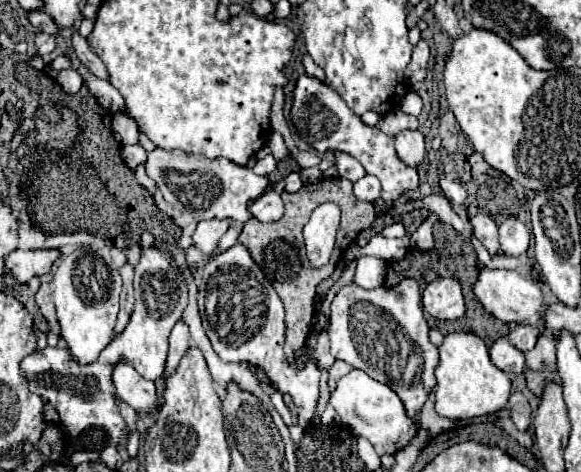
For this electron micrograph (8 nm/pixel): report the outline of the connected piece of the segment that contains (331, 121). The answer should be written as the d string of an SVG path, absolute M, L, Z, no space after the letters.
M301 75L297 79L297 87L295 87L291 119L293 119L301 139L305 139L315 151L319 151L319 153L325 153L325 151L349 153L365 167L367 173L375 175L383 187L381 197L377 201L381 207L391 207L397 197L403 197L409 191L417 191L417 187L419 187L417 167L407 165L405 161L399 161L399 155L395 153L393 137L385 135L379 127L365 125L361 121L361 117L351 113L347 103L327 83L321 83L309 75Z

